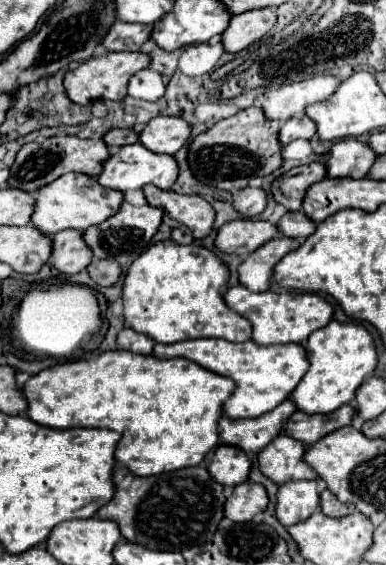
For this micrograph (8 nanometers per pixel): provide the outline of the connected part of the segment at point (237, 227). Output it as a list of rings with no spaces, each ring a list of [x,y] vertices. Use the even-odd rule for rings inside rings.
[[[236,219],[230,223],[224,223],[214,239],[214,247],[222,253],[234,253],[240,257],[250,255],[260,245],[270,241],[274,235],[278,235],[276,225],[268,221],[256,221],[256,219]]]

